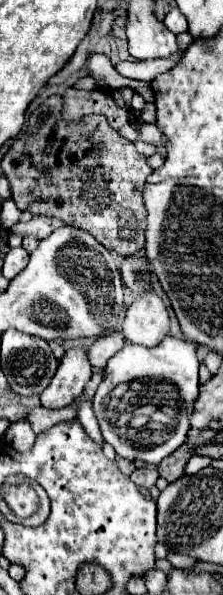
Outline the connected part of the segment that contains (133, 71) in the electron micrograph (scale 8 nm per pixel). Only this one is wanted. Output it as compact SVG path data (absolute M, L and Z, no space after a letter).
M179 49L178 52L171 55L171 57L165 57L165 59L155 59L155 61L120 61L115 69L123 77L129 77L129 79L137 79L137 81L153 81L157 75L173 69L179 59L181 59L183 50Z

